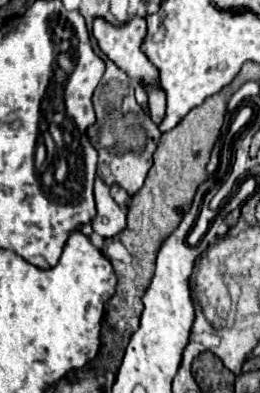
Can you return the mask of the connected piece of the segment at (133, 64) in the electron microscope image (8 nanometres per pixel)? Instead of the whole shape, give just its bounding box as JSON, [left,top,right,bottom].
[92,16,160,88]

